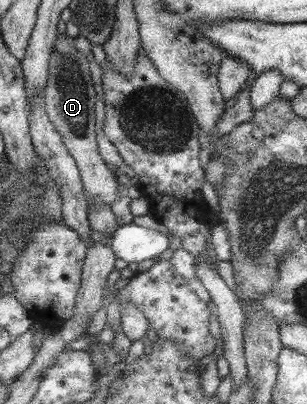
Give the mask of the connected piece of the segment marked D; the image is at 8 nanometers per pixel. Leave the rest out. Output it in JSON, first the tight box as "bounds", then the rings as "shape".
{"bounds":[44,35,121,206],"shape":[[[55,35],[55,44],[51,50],[47,69],[49,76],[44,89],[44,108],[51,126],[59,134],[62,144],[78,167],[87,206],[97,203],[109,206],[117,198],[116,189],[121,187],[114,178],[113,169],[107,166],[97,154],[93,114],[93,103],[97,101],[95,99],[97,93],[91,82],[86,57],[77,52],[72,41],[73,39],[66,35]]]}

